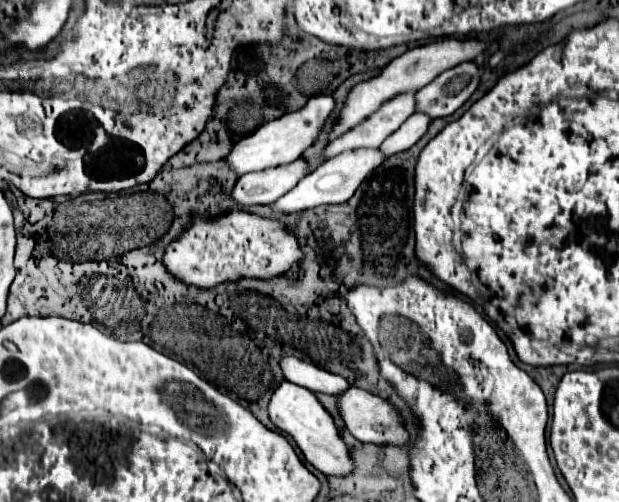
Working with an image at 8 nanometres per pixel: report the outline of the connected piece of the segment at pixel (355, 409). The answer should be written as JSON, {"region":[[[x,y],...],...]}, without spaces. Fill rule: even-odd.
{"region":[[[349,388],[345,394],[341,394],[339,398],[339,412],[345,420],[345,426],[349,428],[349,432],[361,440],[361,442],[371,442],[377,446],[407,446],[409,444],[409,434],[403,422],[403,416],[399,414],[397,406],[391,404],[389,400],[383,400],[367,390],[361,388]]]}

